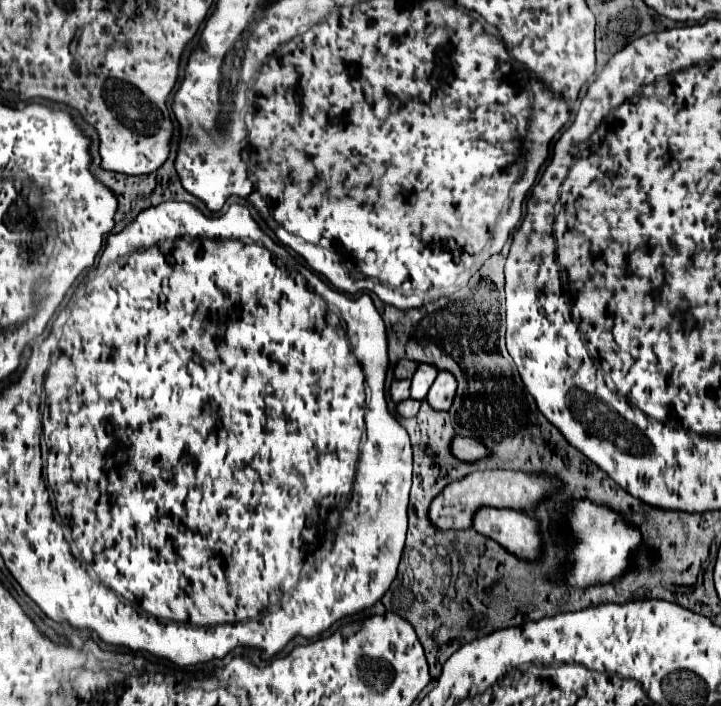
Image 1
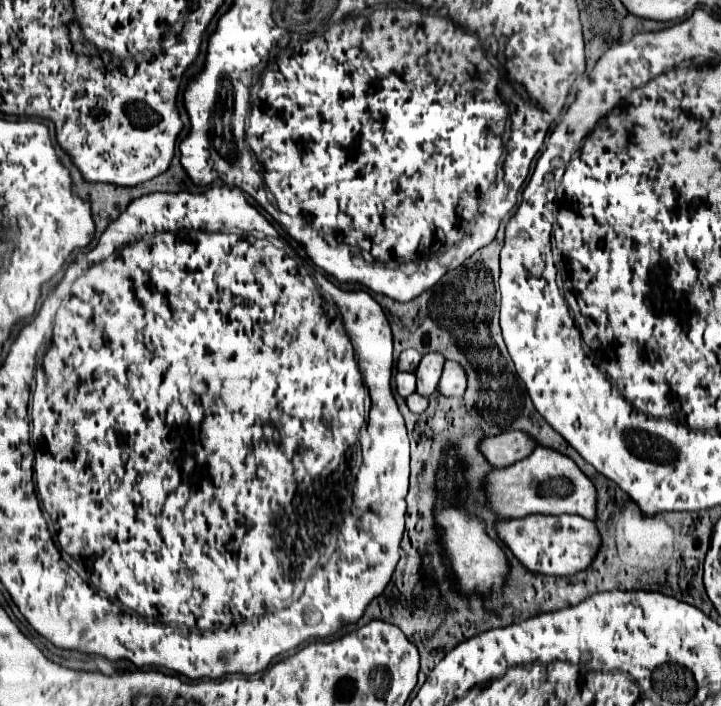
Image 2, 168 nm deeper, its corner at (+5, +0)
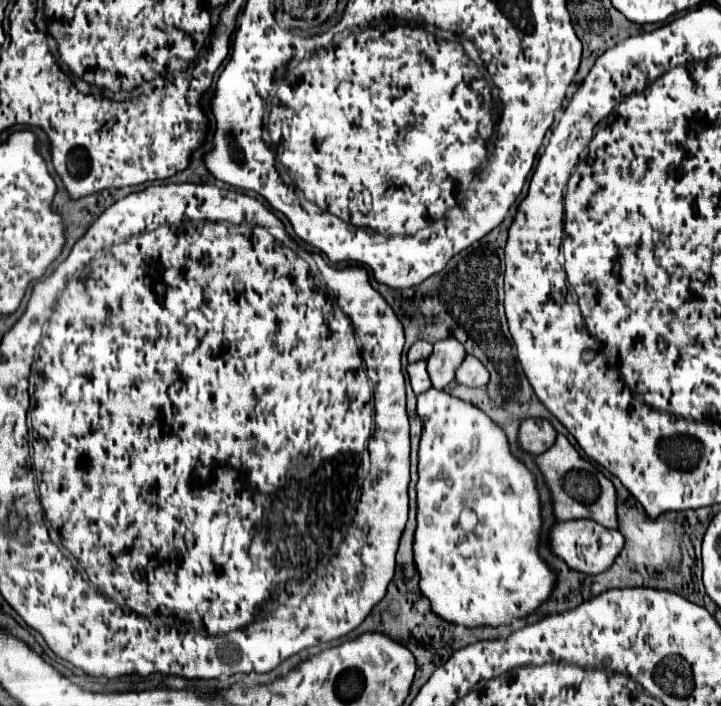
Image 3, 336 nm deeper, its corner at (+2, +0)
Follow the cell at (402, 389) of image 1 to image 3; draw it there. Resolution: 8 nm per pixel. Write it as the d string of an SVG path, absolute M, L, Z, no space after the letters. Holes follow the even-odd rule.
M413 362L407 366L407 374L409 374L409 382L411 382L411 388L415 394L421 394L425 390L431 388L431 382L429 382L429 374L425 370L425 362Z

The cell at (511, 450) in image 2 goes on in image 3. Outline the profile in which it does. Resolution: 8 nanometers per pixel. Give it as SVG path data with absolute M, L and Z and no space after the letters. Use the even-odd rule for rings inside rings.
M529 418L529 420L521 422L517 442L519 442L521 450L537 456L553 446L555 436L557 436L557 432L553 430L553 426L547 420Z

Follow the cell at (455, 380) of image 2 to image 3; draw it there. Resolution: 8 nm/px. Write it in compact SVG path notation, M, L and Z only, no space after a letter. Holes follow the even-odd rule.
M467 354L461 366L455 370L455 382L469 388L481 388L485 386L485 382L489 382L489 372L485 370L485 366L481 366L481 362Z

